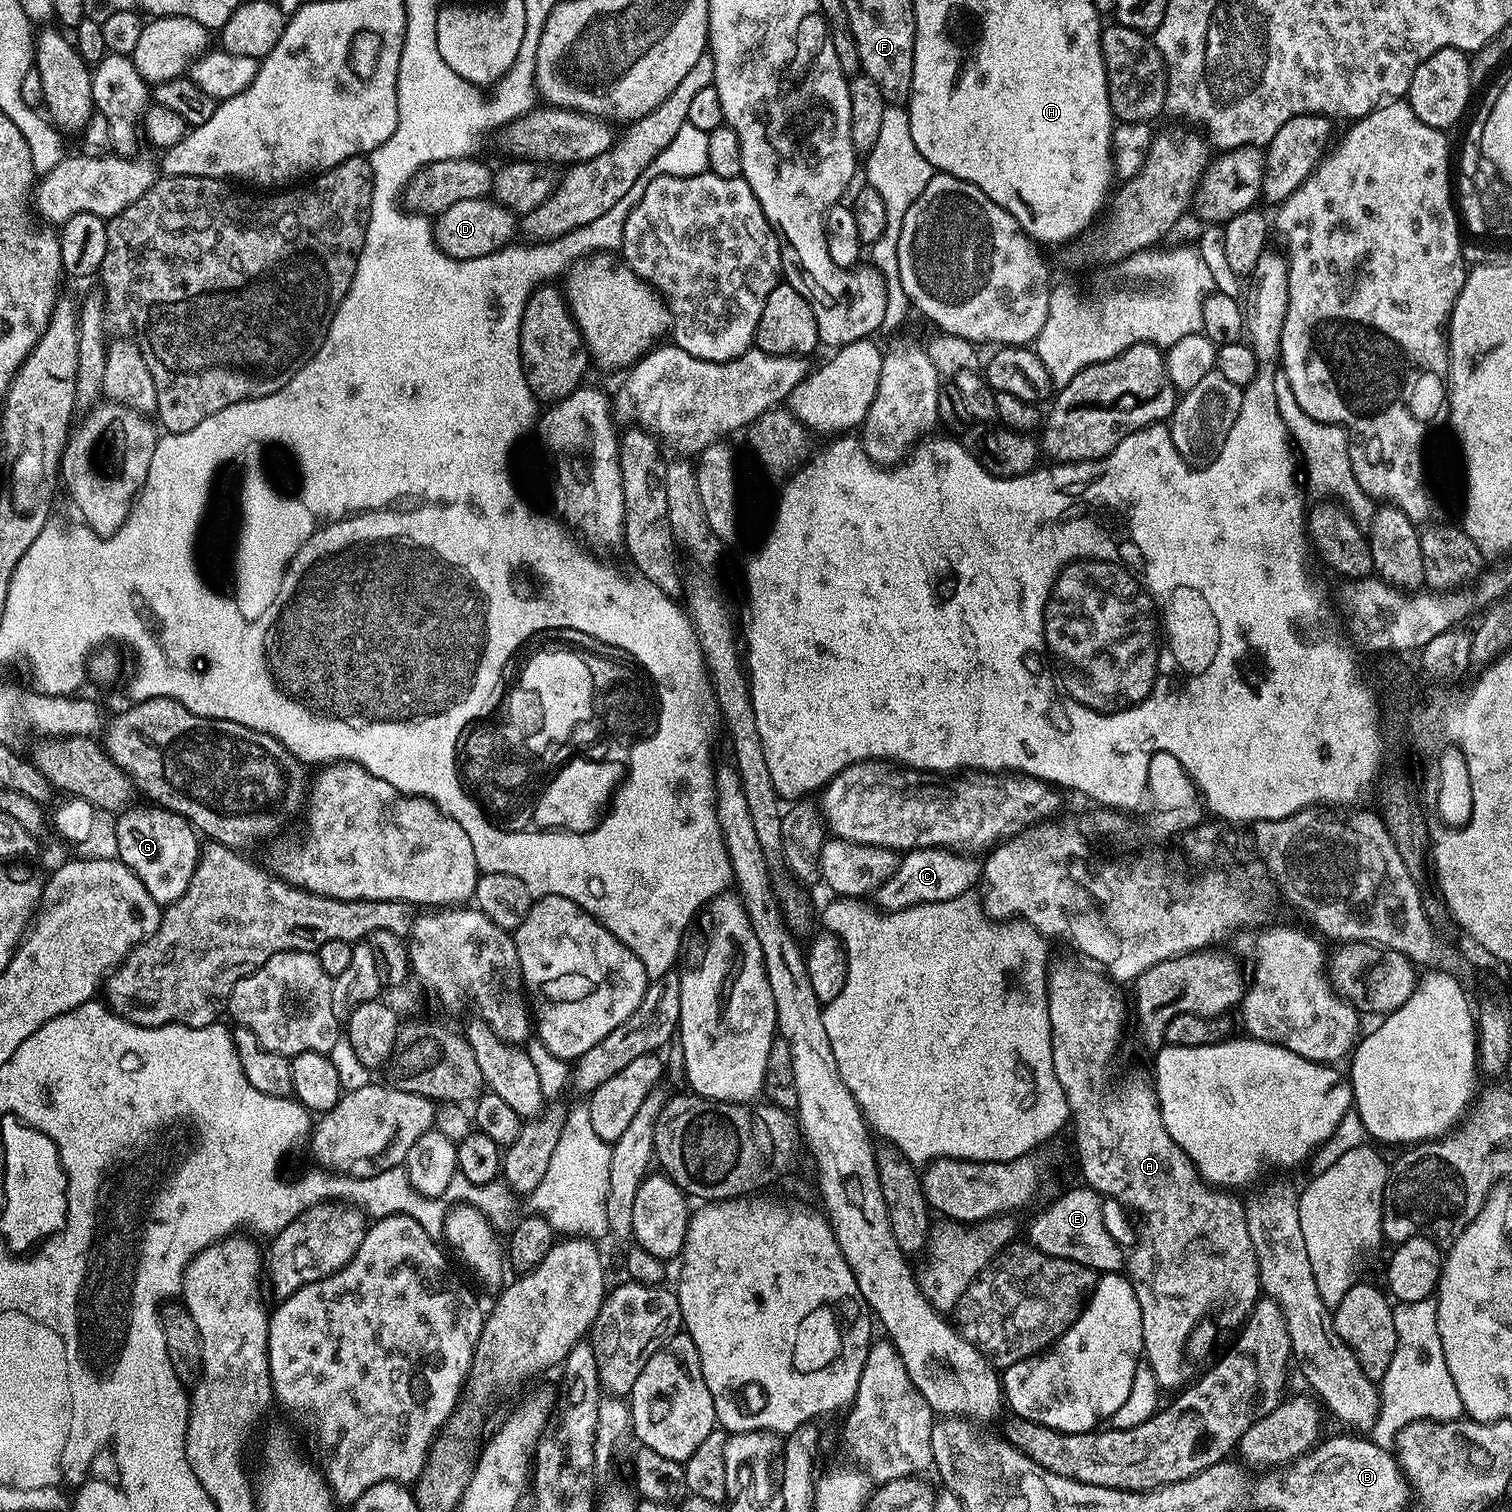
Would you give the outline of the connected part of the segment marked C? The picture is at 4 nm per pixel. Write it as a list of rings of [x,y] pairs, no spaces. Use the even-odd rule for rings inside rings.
[[[941,846],[905,851],[896,873],[874,894],[875,903],[881,909],[897,912],[914,904],[942,902],[963,896],[965,892],[973,891],[982,880],[981,861],[972,856],[975,855],[961,854]]]

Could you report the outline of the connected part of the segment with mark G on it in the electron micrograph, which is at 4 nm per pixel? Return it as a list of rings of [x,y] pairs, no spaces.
[[[125,807],[116,820],[116,852],[120,863],[133,872],[146,886],[150,898],[161,906],[174,903],[190,886],[196,864],[200,860],[201,841],[188,819],[168,808]]]

